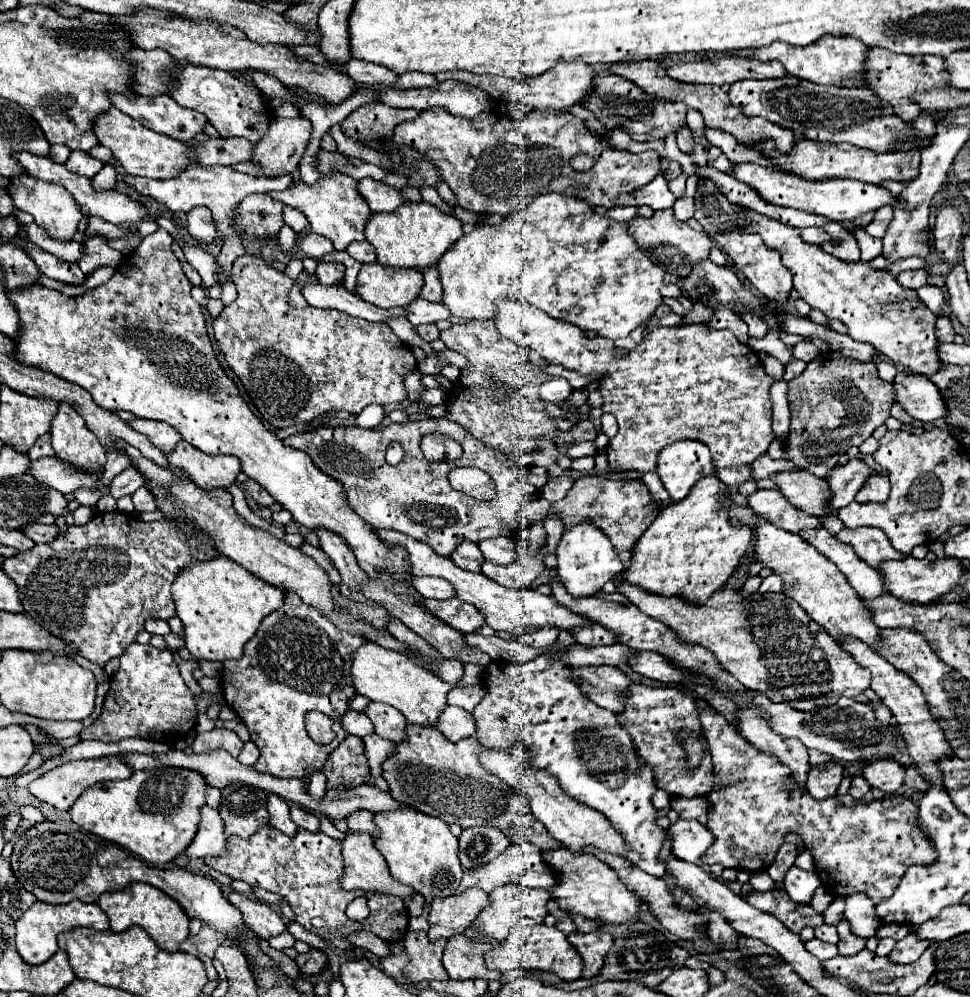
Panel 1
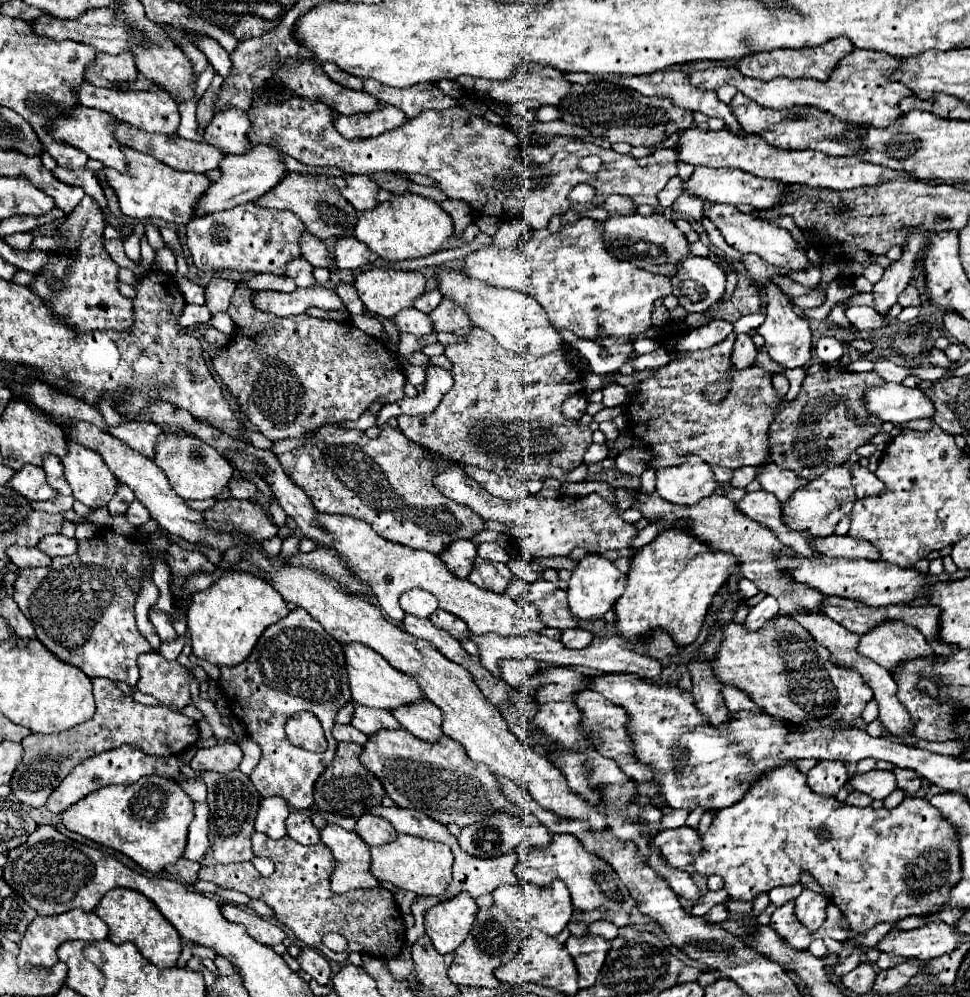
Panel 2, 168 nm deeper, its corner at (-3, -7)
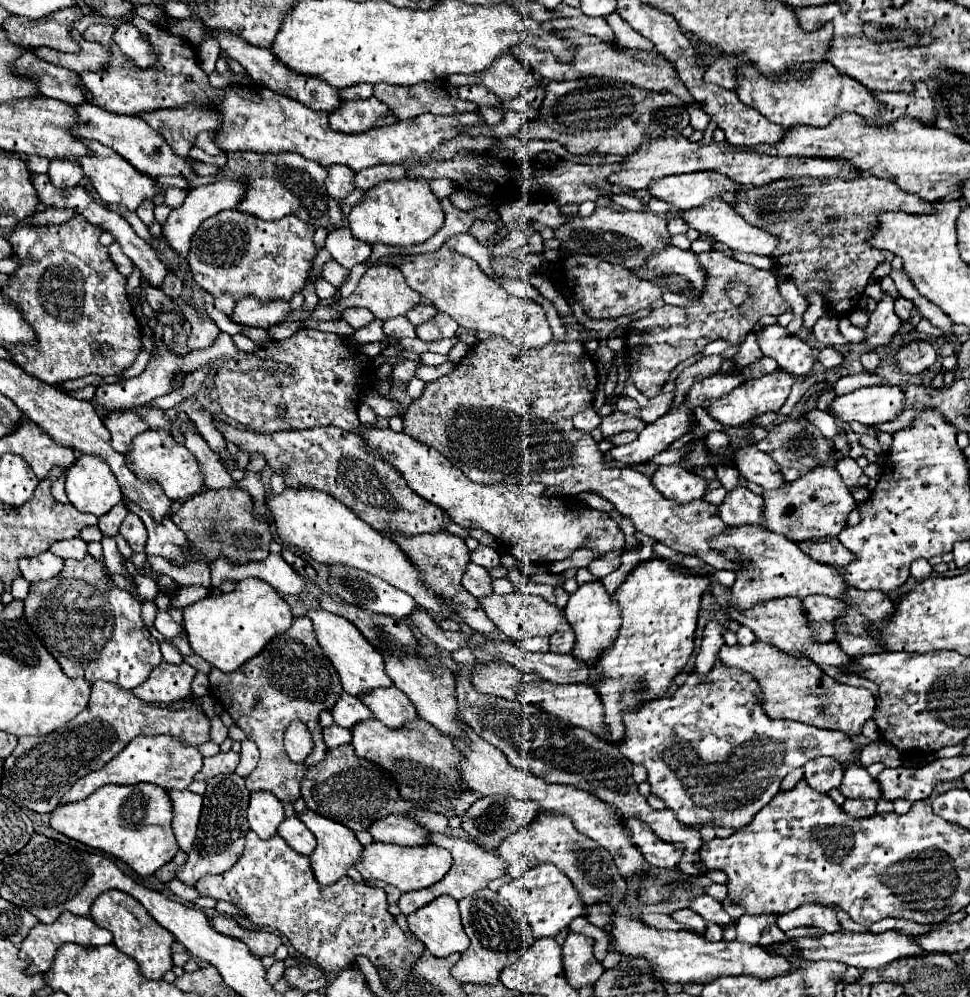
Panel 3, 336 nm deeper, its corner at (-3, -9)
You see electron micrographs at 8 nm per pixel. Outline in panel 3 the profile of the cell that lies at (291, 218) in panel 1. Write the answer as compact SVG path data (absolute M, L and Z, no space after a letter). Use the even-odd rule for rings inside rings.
M328 260L322 266L322 278L326 278L336 288L340 288L344 284L344 280L348 278L348 270L346 268L340 268L340 264L336 264L336 260Z

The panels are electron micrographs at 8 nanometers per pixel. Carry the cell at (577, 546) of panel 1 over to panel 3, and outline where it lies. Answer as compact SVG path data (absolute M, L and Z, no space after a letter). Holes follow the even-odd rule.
M602 580L586 582L574 594L570 594L570 600L564 608L564 614L566 614L566 618L572 624L572 630L576 634L576 646L572 650L572 656L576 660L586 662L586 664L592 664L612 644L612 640L616 638L618 628L620 628L620 606L606 592Z

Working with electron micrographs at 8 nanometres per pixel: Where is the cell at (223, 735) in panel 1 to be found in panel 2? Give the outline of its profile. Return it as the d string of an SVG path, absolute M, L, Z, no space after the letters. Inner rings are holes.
M236 742L216 744L212 748L198 748L194 758L190 760L190 768L196 772L214 770L214 772L230 772L236 770L242 762L242 750Z

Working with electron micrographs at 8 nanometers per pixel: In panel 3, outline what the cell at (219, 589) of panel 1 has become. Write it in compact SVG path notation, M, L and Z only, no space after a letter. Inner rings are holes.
M246 578L232 592L218 592L184 608L184 630L192 650L218 670L232 672L256 656L272 636L282 634L292 624L286 600L264 580Z

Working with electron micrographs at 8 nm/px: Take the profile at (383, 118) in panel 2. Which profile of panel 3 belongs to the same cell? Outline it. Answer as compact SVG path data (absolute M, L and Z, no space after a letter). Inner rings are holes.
M374 96L354 102L342 100L340 108L330 114L330 126L342 134L362 134L384 116L390 116L390 108Z

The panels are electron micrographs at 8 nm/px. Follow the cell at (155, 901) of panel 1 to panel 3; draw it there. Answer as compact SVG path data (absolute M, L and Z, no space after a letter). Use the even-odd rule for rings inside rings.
M106 890L98 896L98 900L92 904L90 910L90 918L112 932L114 936L114 946L118 946L120 952L128 954L130 958L134 958L140 966L140 972L148 978L148 980L160 980L174 964L172 964L172 944L174 944L174 936L162 928L150 914L148 910L134 900L130 894L120 892L120 890Z

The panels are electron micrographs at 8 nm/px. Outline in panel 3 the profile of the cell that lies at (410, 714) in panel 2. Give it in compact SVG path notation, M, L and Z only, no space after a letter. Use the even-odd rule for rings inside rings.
M378 688L370 694L360 696L374 716L388 728L402 728L416 720L416 708L398 688Z

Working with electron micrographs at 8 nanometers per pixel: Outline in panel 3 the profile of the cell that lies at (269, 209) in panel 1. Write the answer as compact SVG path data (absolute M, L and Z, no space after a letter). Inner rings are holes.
M224 210L200 224L192 236L188 264L194 280L200 288L208 290L214 298L220 294L232 294L240 300L246 294L260 296L260 300L290 300L302 290L316 248L312 242L316 228L302 222L296 216L284 216L274 222L260 220L256 216Z

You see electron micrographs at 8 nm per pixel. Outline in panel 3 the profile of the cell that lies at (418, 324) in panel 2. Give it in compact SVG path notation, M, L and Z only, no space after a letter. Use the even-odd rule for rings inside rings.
M396 316L384 322L384 334L390 338L416 338L416 326L406 316Z

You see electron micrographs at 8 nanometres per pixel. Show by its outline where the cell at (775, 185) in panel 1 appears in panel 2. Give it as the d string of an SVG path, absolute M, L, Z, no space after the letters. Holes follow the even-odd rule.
M696 166L692 176L682 182L682 190L686 190L690 196L708 200L712 204L750 204L758 210L768 210L772 208L776 202L780 202L780 194L784 190L784 184L772 182L772 180L764 180L764 178L756 178L752 174L744 174L742 170L732 170L732 168L708 168L708 166Z

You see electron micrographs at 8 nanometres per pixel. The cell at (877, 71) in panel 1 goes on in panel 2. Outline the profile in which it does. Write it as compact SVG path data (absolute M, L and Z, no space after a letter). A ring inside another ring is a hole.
M854 48L854 52L844 56L842 62L832 70L828 80L774 78L772 82L756 82L752 78L742 76L740 70L736 70L736 66L716 64L702 72L694 72L690 76L690 82L698 90L718 90L724 84L732 84L744 96L772 110L786 110L792 106L814 106L822 112L836 116L842 122L872 124L876 128L886 128L900 118L900 108L898 108L900 100L904 96L912 96L912 92L906 86L900 86L900 82L888 82L888 74L894 66L898 66L898 58L892 58L884 52Z

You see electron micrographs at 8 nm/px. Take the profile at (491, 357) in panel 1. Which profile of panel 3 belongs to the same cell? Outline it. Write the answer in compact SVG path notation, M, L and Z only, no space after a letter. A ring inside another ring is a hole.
M564 318L562 324L568 332L566 340L552 340L538 350L520 350L500 336L476 342L450 374L426 384L424 394L408 406L406 414L402 416L404 432L442 452L476 484L490 486L540 482L544 486L560 486L568 496L576 496L584 490L596 492L602 498L610 500L620 514L632 518L638 532L652 536L654 540L670 546L676 552L698 556L702 562L718 570L734 570L736 574L740 574L742 566L738 562L728 560L722 552L716 552L710 546L710 538L728 530L728 526L720 520L718 506L706 500L692 500L688 504L664 500L664 496L660 496L660 492L656 492L656 488L652 486L650 478L640 474L638 470L606 466L604 454L598 450L594 438L574 428L572 416L590 408L596 398L598 374L590 354L580 342L576 318Z

